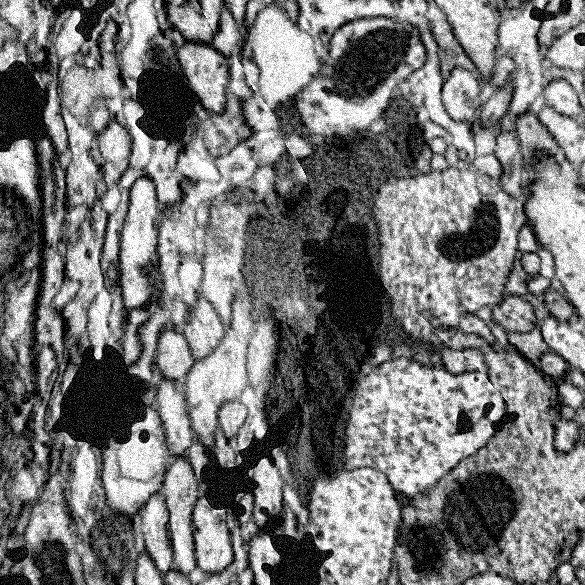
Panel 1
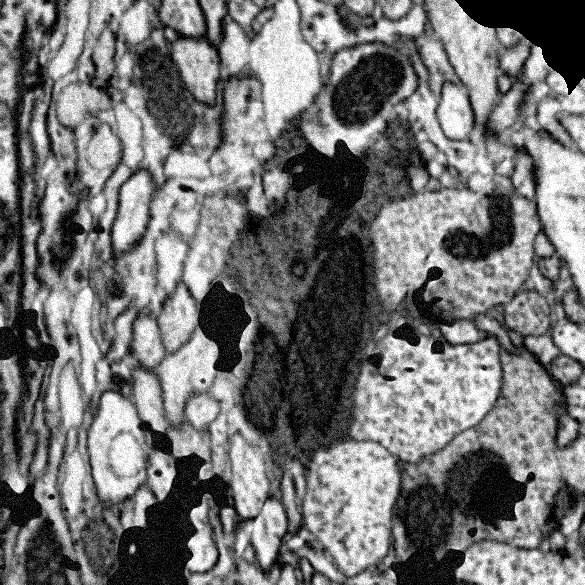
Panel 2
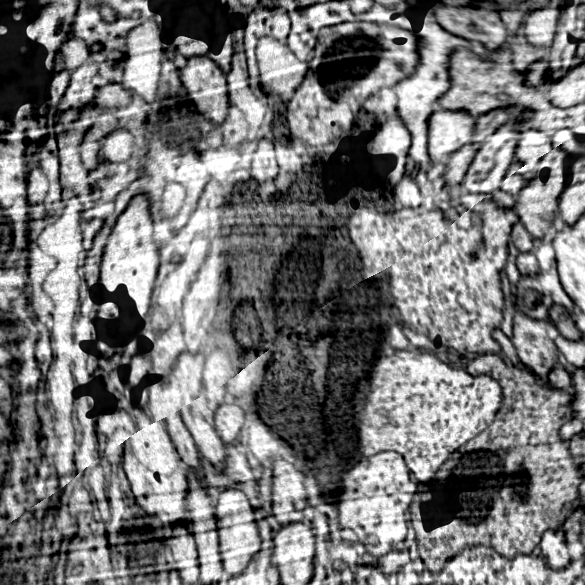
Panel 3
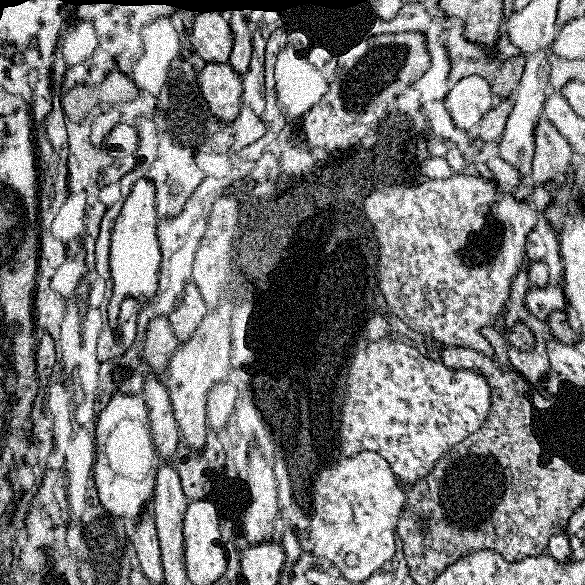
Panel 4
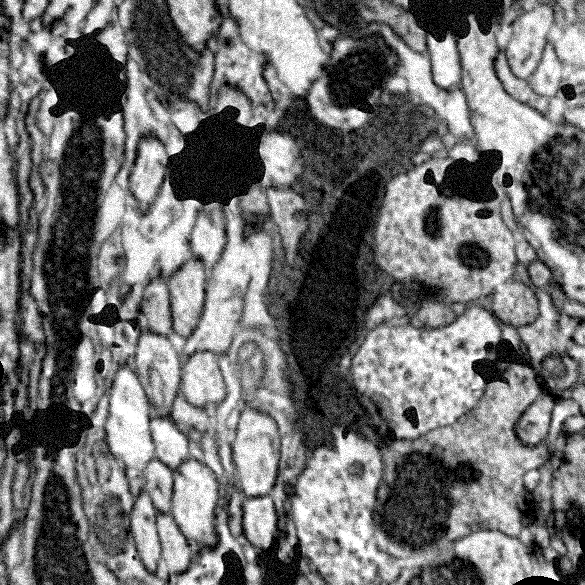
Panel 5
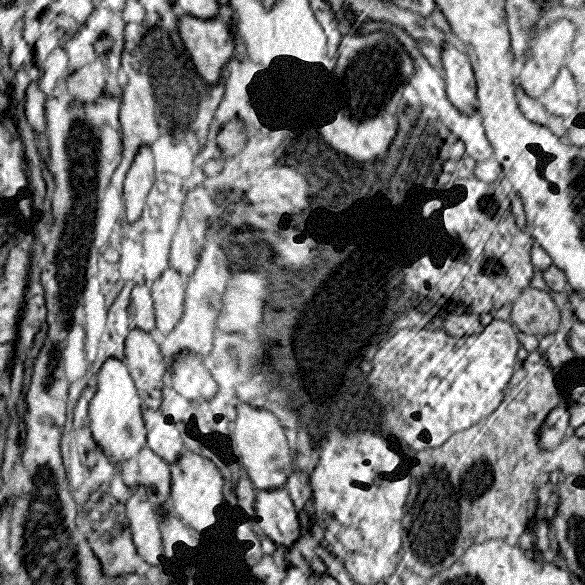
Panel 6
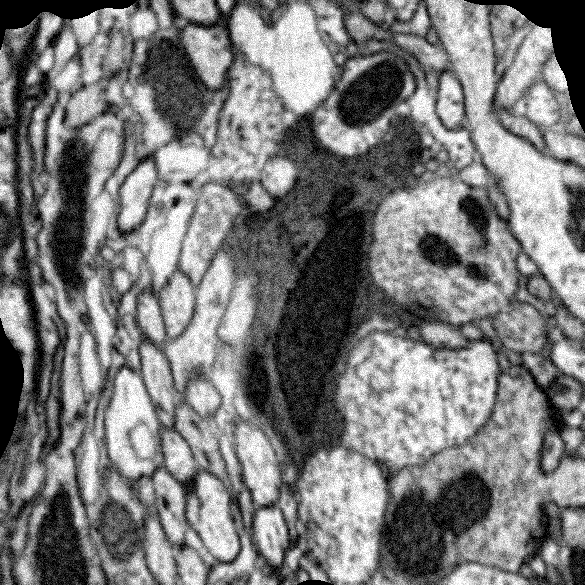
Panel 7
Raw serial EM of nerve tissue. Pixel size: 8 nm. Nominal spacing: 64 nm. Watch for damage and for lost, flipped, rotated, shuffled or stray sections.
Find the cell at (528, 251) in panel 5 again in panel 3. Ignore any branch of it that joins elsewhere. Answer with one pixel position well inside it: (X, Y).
(523, 242)

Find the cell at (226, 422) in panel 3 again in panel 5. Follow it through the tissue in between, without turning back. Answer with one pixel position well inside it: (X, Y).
(202, 383)

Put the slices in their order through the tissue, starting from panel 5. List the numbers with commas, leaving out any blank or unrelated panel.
5, 6, 7, 2, 1, 4, 3

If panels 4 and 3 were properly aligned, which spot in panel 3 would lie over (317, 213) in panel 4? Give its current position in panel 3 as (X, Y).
(309, 231)

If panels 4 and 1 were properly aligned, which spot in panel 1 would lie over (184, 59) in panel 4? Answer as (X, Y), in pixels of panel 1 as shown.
(165, 44)

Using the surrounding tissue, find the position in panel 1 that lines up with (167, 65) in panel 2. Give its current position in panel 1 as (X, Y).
(172, 58)

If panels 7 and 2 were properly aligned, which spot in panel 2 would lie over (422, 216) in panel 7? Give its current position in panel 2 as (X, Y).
(425, 227)

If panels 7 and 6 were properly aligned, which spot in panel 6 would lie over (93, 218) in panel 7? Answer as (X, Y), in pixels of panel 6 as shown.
(102, 219)

